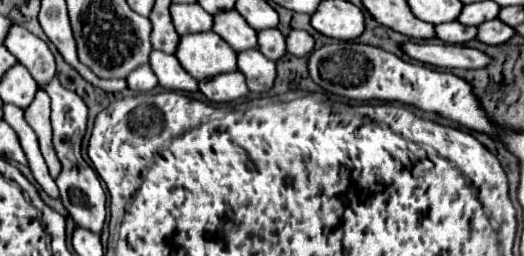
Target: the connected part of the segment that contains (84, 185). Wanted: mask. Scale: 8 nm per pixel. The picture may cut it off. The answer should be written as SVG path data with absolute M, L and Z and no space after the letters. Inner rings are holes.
M55 78L45 86L45 92L51 96L51 124L53 124L53 146L55 152L63 164L63 170L57 178L57 186L61 192L61 202L75 220L79 228L91 230L95 234L101 234L103 222L107 216L107 198L101 186L101 180L97 172L83 160L81 156L81 142L87 132L87 114L89 108L83 102L83 98L67 88L61 86L61 82Z

